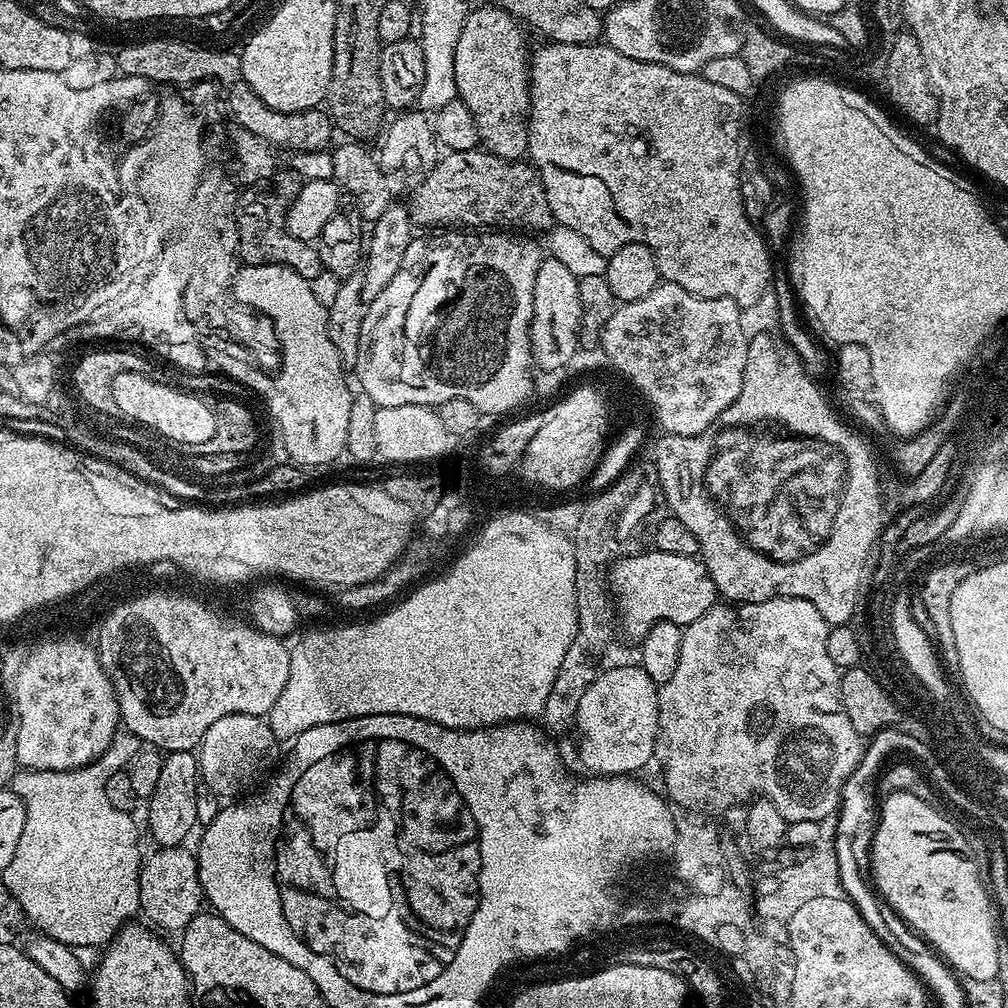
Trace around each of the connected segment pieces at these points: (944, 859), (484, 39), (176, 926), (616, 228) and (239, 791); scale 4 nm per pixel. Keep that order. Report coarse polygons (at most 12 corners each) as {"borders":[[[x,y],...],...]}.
{"borders":[[[885,795],[874,884],[957,973],[994,971],[990,908],[935,810]],[[488,2],[454,50],[483,151],[528,150],[525,29]],[[159,847],[141,863],[139,913],[183,931],[204,904],[195,853]],[[536,170],[556,224],[598,254],[630,244],[602,182]],[[263,717],[218,718],[196,750],[201,781],[241,797],[279,761]]]}

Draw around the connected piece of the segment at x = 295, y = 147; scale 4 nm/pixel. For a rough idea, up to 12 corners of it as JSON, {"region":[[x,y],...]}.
{"region":[[243,78],[227,89],[231,119],[295,154],[333,143],[320,108],[279,112]]}

